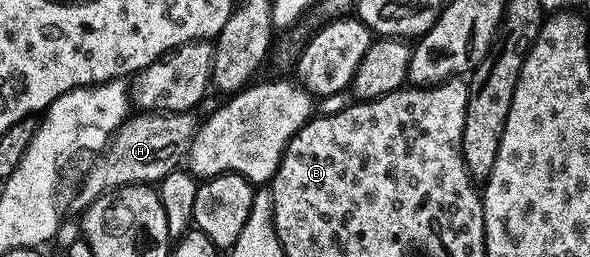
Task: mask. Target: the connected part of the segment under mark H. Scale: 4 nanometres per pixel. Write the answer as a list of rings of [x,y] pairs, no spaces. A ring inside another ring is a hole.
[[[138,112],[133,116],[127,117],[126,121],[122,123],[121,129],[117,130],[110,140],[109,146],[106,147],[105,150],[101,151],[100,158],[102,158],[102,163],[99,164],[98,170],[94,170],[91,174],[86,174],[82,178],[82,187],[78,190],[78,207],[79,211],[87,210],[90,206],[91,202],[94,199],[101,196],[101,194],[105,194],[106,191],[115,189],[119,186],[141,186],[143,184],[157,184],[161,182],[164,176],[168,176],[173,172],[173,170],[179,169],[183,165],[184,159],[186,157],[186,153],[188,152],[188,148],[192,144],[192,140],[194,139],[194,134],[197,132],[198,127],[200,125],[199,119],[194,119],[195,115],[193,113],[187,112],[185,114],[160,114],[157,112]]]

